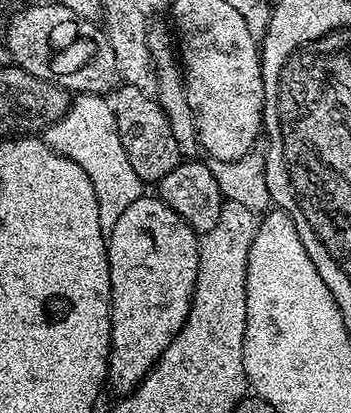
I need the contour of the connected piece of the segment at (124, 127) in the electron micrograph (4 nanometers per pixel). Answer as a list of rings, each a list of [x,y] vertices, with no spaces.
[[[118,85],[112,91],[111,101],[115,112],[115,124],[119,128],[119,140],[123,140],[123,152],[135,168],[135,176],[143,184],[160,184],[163,176],[171,172],[183,160],[181,149],[171,132],[171,124],[156,99],[134,86]]]

